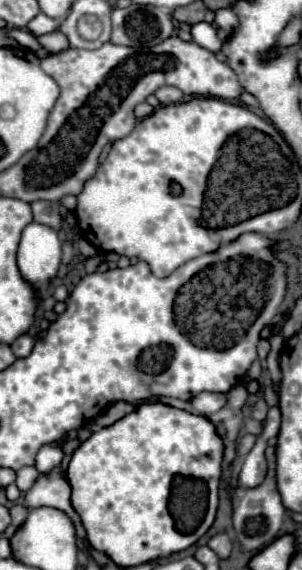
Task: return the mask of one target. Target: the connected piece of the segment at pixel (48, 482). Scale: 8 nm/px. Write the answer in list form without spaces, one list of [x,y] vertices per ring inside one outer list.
[[[57,467],[47,477],[39,477],[35,481],[31,491],[25,493],[25,505],[29,505],[29,507],[47,505],[47,507],[55,507],[55,509],[63,511],[73,521],[77,535],[83,537],[83,527],[81,527],[79,515],[73,511],[69,497],[71,497],[71,487],[69,487],[69,483],[65,483],[65,477],[59,473],[59,467]]]

